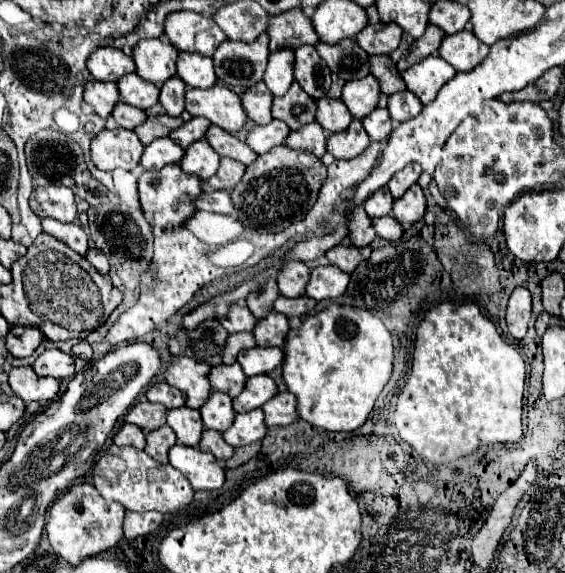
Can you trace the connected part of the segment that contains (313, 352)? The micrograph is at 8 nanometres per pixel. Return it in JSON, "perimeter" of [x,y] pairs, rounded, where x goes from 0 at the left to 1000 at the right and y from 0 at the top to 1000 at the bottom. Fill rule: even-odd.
{"perimeter":[[[582,534],[554,551],[543,551],[526,576],[508,583],[501,660],[508,681],[526,691],[526,719],[547,740],[582,754],[625,754],[657,723],[664,698],[688,667],[696,649],[696,593],[688,576],[667,551],[621,534]]]}

